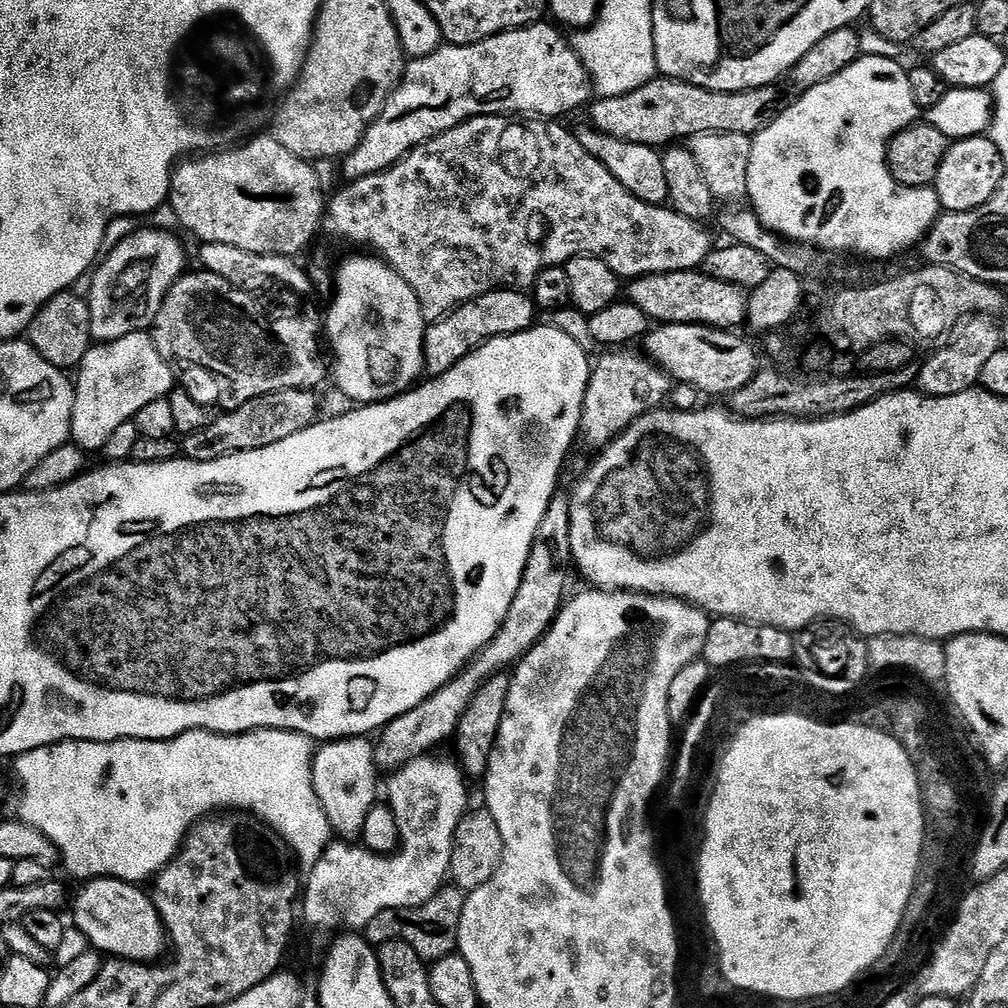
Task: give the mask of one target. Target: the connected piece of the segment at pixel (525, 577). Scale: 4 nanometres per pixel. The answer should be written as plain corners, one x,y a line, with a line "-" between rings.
557,494
546,510
546,518
542,518
542,526
538,526
538,534
522,574
522,586
518,594
514,594
514,602
510,602
510,614
506,614
506,622
502,622
498,634
484,647
483,652
479,652
464,671
442,686
442,690
430,694
426,702
394,718
383,728
379,733
380,741
377,739
374,744
376,767
381,773
391,774
403,764
429,755
439,744
447,740
449,743
455,737
460,719
466,714
474,694
478,694
484,682
519,664
521,658
548,633
566,600
564,587
568,584
568,572
564,564
572,564
570,506
567,495

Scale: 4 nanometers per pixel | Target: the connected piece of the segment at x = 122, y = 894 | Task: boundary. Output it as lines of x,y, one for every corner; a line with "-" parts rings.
101,878
90,880
83,885
80,893
70,900
72,908
71,923
88,939
89,945
95,951
108,958
134,960
137,962
156,962
166,952
166,929
160,920
158,910
152,904
152,897
143,887
127,884
124,880
109,880

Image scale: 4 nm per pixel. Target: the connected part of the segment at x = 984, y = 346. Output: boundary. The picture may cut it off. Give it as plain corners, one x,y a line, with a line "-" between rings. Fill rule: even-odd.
983,314
967,316
965,320
960,321
947,343
937,347
933,351
937,352
924,365
919,365
919,391
926,396
949,396
962,394
966,390
977,387
982,374
982,366
986,366
986,361
1002,348
1000,328
996,323
993,317

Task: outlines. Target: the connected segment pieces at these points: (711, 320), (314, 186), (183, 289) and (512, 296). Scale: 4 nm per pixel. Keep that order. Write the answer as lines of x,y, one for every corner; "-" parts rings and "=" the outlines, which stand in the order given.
703,270
637,276
629,284
632,285
627,285
627,299
657,325
701,324
707,328
740,330
748,318
748,292
730,282
718,282
718,278
710,278
=
260,134
239,146
185,159
172,174
170,208
172,204
172,212
180,219
181,226
193,232
197,241
222,242
222,246
238,246
238,250
250,250
250,254
296,258
315,238
316,231
321,231
326,215
326,195
320,189
319,174
312,168
315,167
309,161
290,154
282,142
=
197,270
197,272
189,271
181,276
178,282
174,282
174,286
166,294
166,298
162,302
162,310
158,310
156,320
152,323
150,335
156,344
158,354
164,360
169,362
177,362
181,360
184,364
193,364
196,368
201,368
204,372
209,372
212,376
217,376
220,380
228,383
228,388
224,388
220,392
219,407
224,410
231,410
242,406
250,398
258,398
262,394
270,394
278,390
286,390
287,388
307,388
309,390
319,389
319,384
326,380
326,356
320,353
318,345
312,341
312,320
308,316
279,316
276,312
268,312
265,316
260,316
260,308
256,304
252,304
248,308
248,296
244,292
239,292
239,287
233,286
231,283
225,282
222,277
213,272
=
500,288
496,292
487,292
465,304
457,306
440,320
429,323
424,329
424,372
429,377
446,374
462,358
470,355
474,349
481,348
488,340
499,336
513,336
525,332
537,323
538,309
532,303
527,291
515,288

